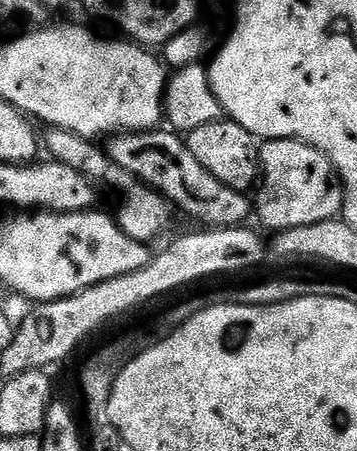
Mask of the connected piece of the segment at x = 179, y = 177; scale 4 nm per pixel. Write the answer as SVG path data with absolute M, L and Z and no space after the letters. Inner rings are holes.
M165 128L144 134L119 134L110 137L107 153L124 174L144 182L168 200L170 207L182 210L189 218L205 228L241 228L251 218L251 198L221 183L199 164L185 146L185 138ZM169 133L169 134L168 134ZM109 145L109 146L108 146Z

